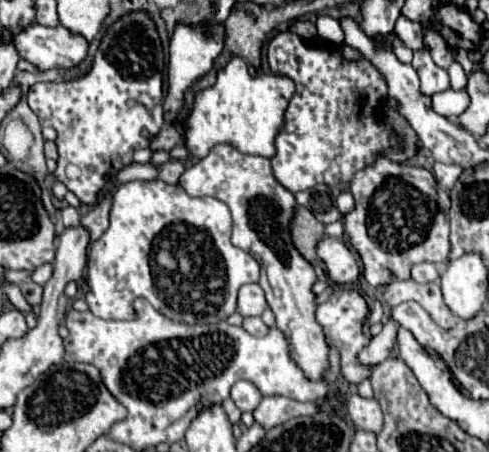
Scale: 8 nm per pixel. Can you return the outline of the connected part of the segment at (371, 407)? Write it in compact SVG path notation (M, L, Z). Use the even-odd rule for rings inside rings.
M355 393L347 401L347 411L349 411L349 417L357 429L371 431L375 435L381 431L383 413L381 413L381 407L375 399L363 399Z

